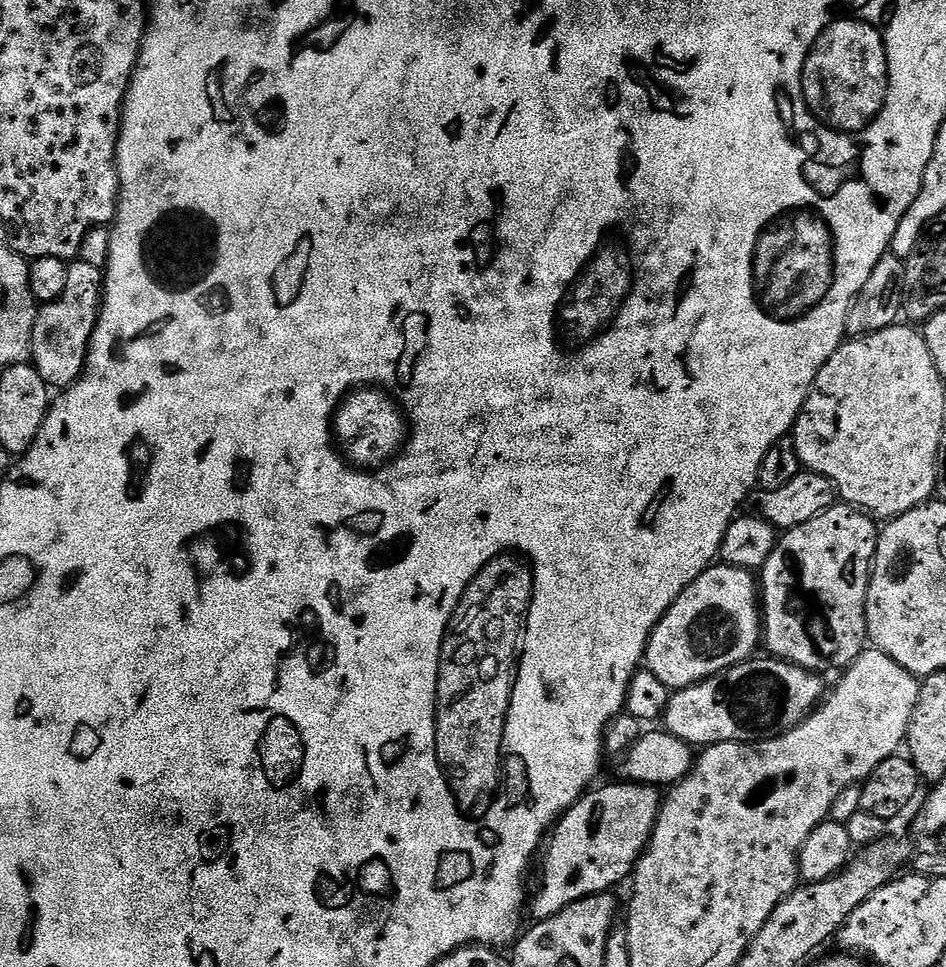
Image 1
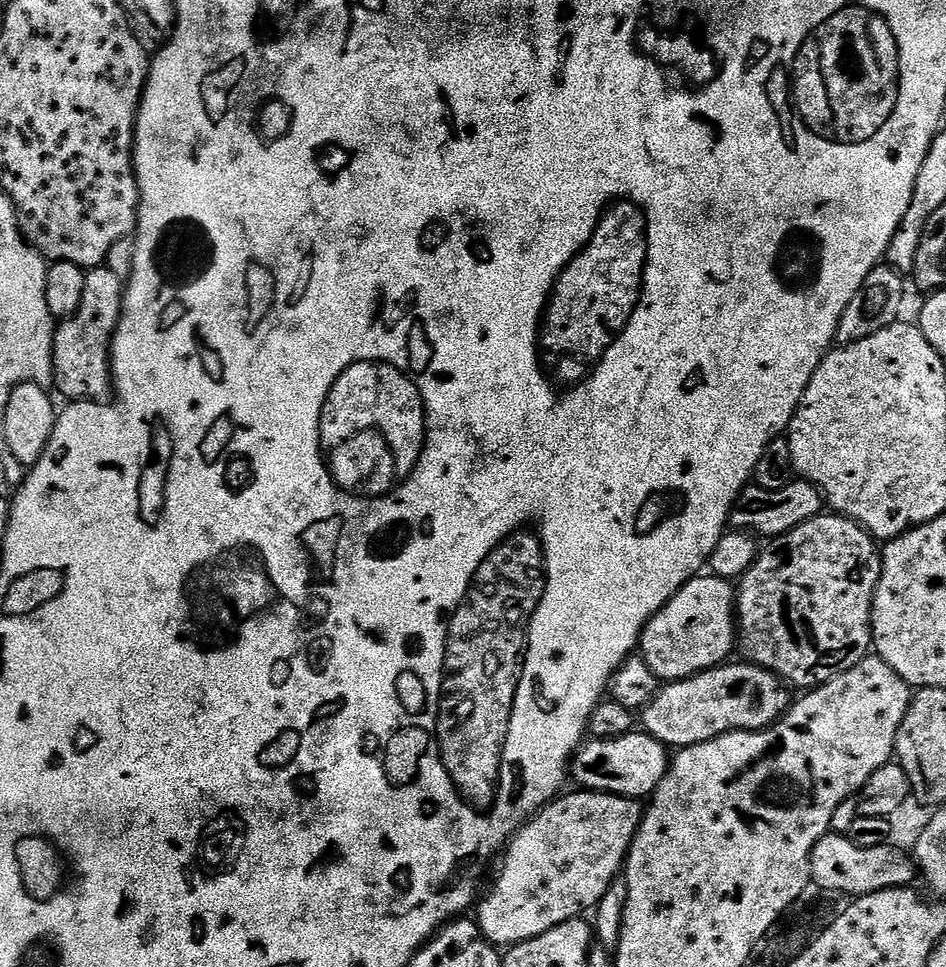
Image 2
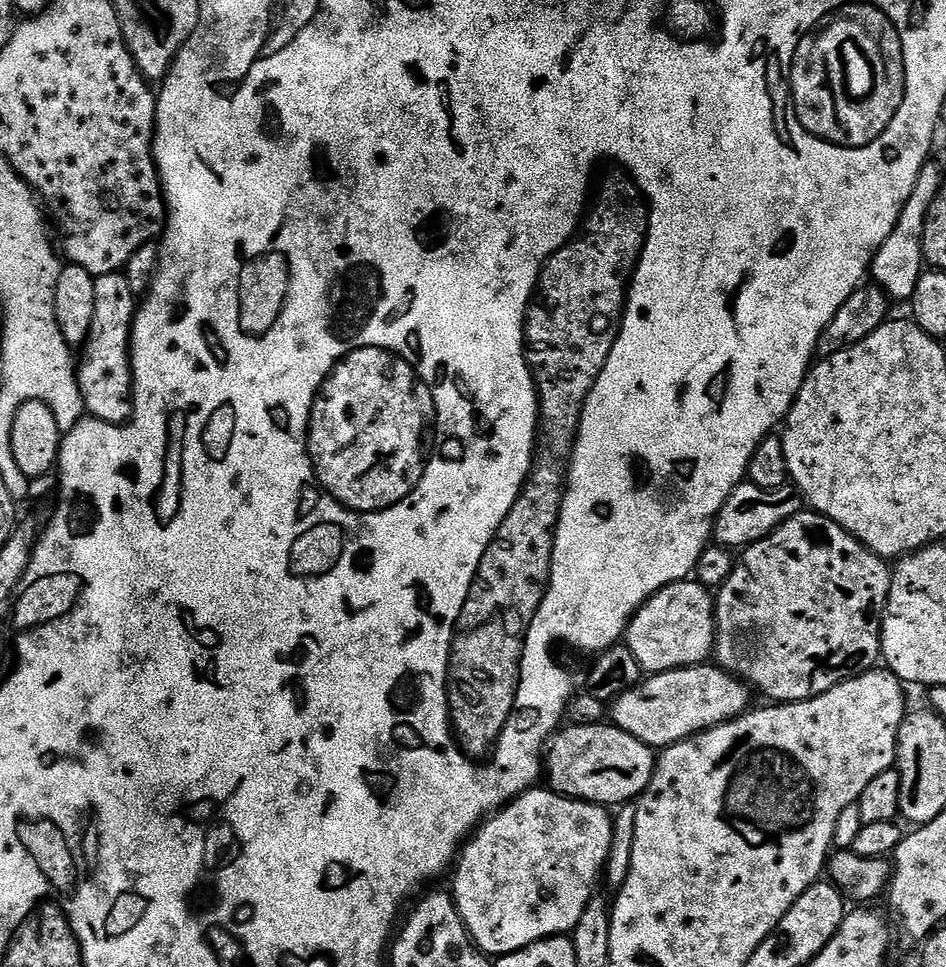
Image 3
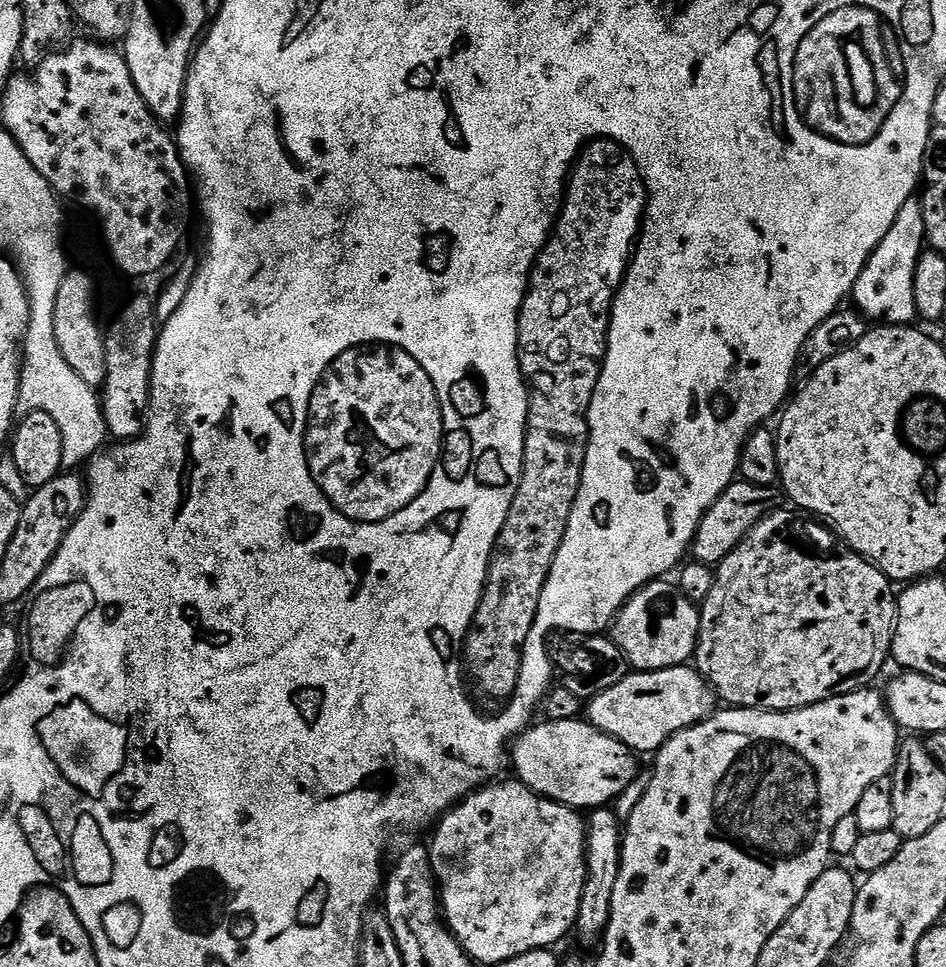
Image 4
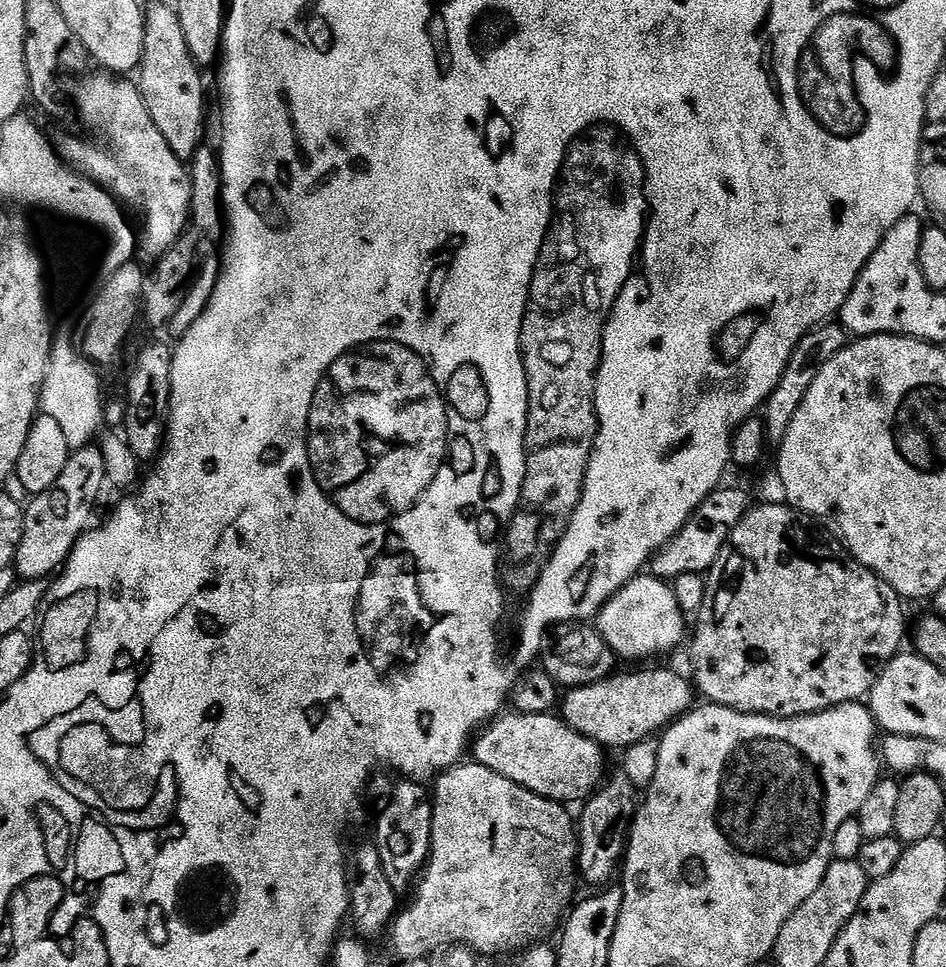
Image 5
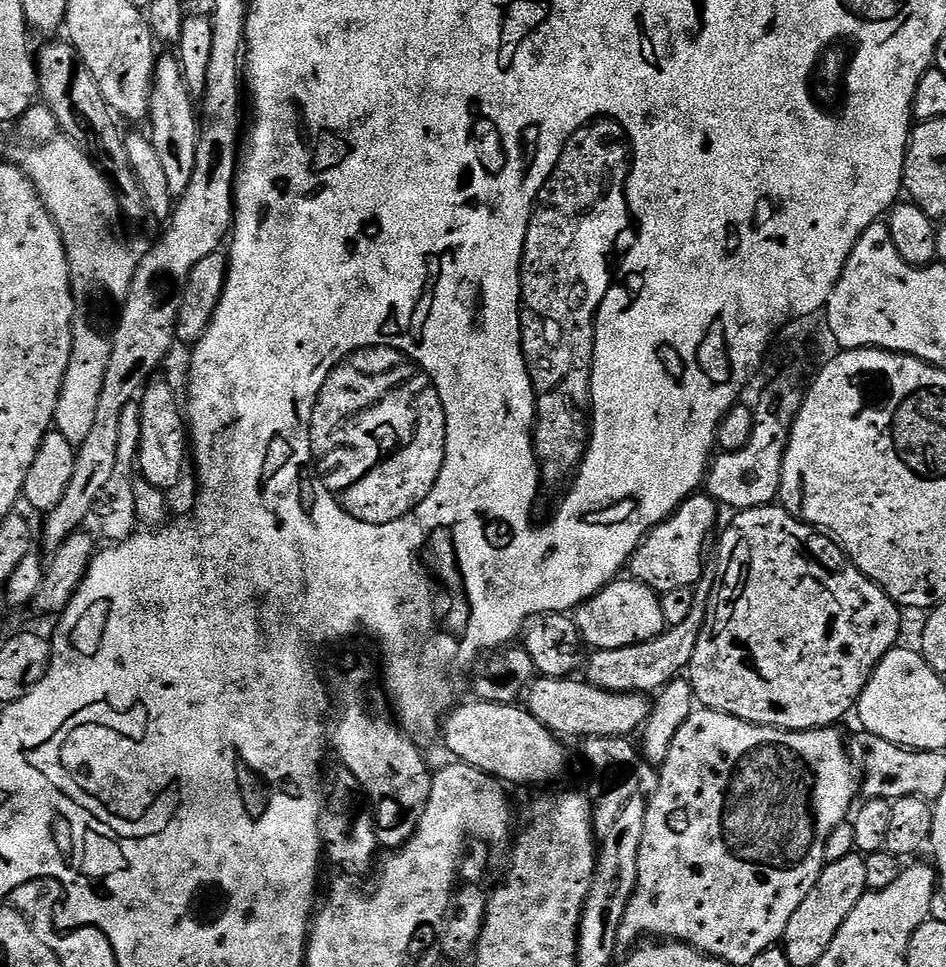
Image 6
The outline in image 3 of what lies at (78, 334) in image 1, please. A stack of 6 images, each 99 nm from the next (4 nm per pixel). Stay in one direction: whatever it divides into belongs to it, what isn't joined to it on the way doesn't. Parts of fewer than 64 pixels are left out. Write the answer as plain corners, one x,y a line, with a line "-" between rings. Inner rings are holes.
123,271
111,272
105,276
96,277
94,286
94,322
90,326
90,334
82,345
82,351
78,356
76,370
76,382
78,390
82,394
85,413
93,420
101,420
106,424
126,424
132,418
132,324
136,321
138,311
138,299
132,289
130,281
124,277

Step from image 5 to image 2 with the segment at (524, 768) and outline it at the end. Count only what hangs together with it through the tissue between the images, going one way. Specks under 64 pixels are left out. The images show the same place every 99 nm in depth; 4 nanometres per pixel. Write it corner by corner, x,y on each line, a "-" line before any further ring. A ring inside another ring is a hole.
633,730
618,738
610,738
609,740
589,739
587,742
581,743
570,761
570,776
573,781
576,779
580,783
577,785
581,789
590,792
609,792
615,796
627,796
629,798
644,796
644,798
648,798
656,791
656,787
667,774
669,763
670,752
665,745
643,730

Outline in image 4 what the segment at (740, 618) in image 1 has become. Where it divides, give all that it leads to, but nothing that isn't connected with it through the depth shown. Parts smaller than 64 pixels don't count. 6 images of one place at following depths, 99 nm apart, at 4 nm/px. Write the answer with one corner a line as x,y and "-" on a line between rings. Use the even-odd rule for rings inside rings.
667,579
653,580
645,588
635,592
634,595
624,603
610,629
611,639
626,654
629,665
633,669
642,672
653,672
654,670
666,670
684,666
696,655
696,643
700,633
700,610
697,605
690,603
685,596
680,595
675,587
668,585

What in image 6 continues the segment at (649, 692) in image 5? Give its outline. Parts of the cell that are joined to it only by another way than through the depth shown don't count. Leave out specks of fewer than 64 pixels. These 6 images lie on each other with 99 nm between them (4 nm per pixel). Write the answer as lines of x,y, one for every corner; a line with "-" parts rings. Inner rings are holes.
584,678
537,679
526,693
526,707
542,726
561,738
568,736
622,736
631,737
632,731
644,727
650,711
650,700
639,692
611,692
588,683

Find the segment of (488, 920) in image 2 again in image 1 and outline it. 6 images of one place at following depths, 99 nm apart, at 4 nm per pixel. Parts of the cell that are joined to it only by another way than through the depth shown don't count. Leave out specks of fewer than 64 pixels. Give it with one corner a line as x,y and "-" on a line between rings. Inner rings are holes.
619,783
608,784
605,788
596,786
585,791
579,802
556,821
542,852
544,865
540,868
540,885
536,893
530,896
530,912
532,908
537,921
550,918
587,896
597,896
600,892
611,893
615,884
623,880
625,883
631,877
640,856
648,847
648,839
652,836
660,813
662,796
656,793
659,791
655,787
647,784

